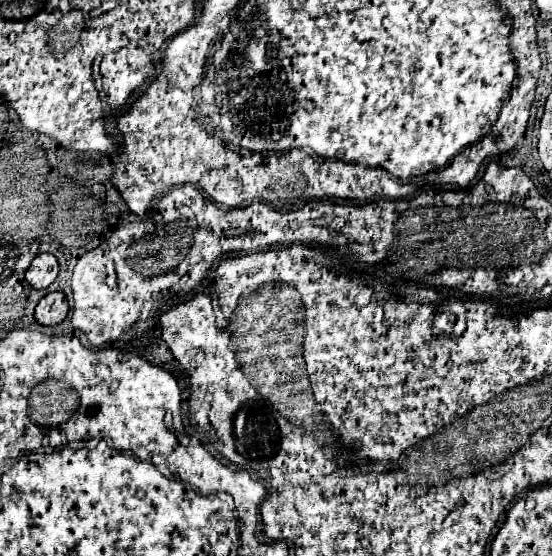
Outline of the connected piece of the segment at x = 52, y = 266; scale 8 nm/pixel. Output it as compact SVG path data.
M39 254L27 268L25 280L37 290L45 290L57 278L57 274L59 274L57 258L53 254Z

